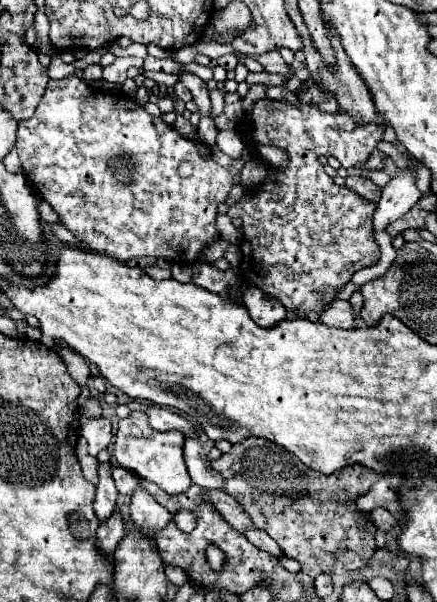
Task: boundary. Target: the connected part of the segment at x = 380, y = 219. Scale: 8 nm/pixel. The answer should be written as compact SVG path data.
M399 170L399 174L397 174L395 178L391 178L391 182L383 188L383 196L381 196L381 200L379 200L379 204L377 204L377 210L375 210L375 214L373 214L373 238L375 238L375 242L379 244L381 258L379 258L379 262L377 262L375 266L365 268L365 270L359 270L357 274L353 274L353 280L351 280L353 284L363 286L365 282L371 282L371 280L375 280L375 278L381 278L381 276L391 268L391 264L395 262L397 252L395 252L395 248L393 248L393 238L387 234L385 228L387 228L389 224L393 224L395 220L399 220L407 210L411 210L411 206L413 206L419 198L421 198L421 192L417 190L415 180L413 180L413 174L411 174L409 170Z

